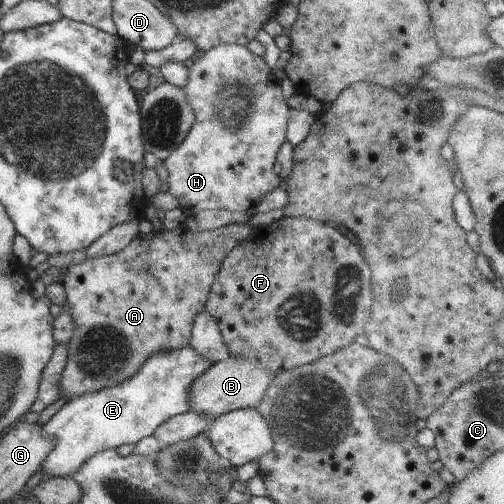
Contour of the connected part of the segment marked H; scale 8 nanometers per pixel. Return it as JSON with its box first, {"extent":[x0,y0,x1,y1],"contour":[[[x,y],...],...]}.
{"extent":[163,44,291,213],"contour":[[[221,44],[198,54],[198,60],[192,64],[189,68],[189,79],[186,86],[182,88],[185,92],[186,98],[192,107],[195,114],[194,122],[191,129],[188,131],[186,138],[180,143],[178,148],[174,149],[174,152],[170,153],[170,156],[163,162],[168,171],[168,185],[169,191],[174,198],[178,199],[180,207],[183,210],[187,210],[189,213],[198,212],[202,210],[213,211],[218,209],[224,209],[233,213],[245,213],[246,211],[256,210],[256,205],[268,194],[272,192],[276,187],[283,186],[283,179],[272,170],[274,162],[277,160],[277,154],[282,146],[282,143],[286,142],[287,136],[287,122],[289,119],[289,110],[291,109],[284,101],[282,97],[282,86],[280,79],[272,73],[270,67],[266,64],[262,57],[256,56],[247,46],[235,45],[235,44]]]}

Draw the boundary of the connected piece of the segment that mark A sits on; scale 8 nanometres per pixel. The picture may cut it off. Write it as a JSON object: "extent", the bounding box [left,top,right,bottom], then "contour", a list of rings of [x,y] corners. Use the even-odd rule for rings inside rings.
{"extent":[62,223,254,400],"contour":[[[240,223],[228,226],[213,231],[204,231],[195,233],[188,230],[184,224],[174,228],[171,231],[162,233],[149,233],[137,234],[126,248],[123,248],[120,252],[114,255],[105,255],[104,257],[88,258],[81,264],[68,267],[68,274],[65,276],[63,287],[66,293],[66,304],[70,308],[70,314],[73,318],[73,331],[71,339],[67,342],[68,346],[68,362],[65,368],[65,372],[62,376],[62,396],[67,400],[76,399],[79,396],[86,393],[92,393],[101,391],[102,389],[109,389],[120,386],[123,382],[126,382],[129,378],[132,378],[138,371],[144,367],[145,362],[154,355],[162,353],[163,351],[178,351],[186,347],[191,339],[191,332],[193,329],[193,322],[195,316],[203,311],[211,286],[214,280],[216,280],[217,272],[220,270],[223,260],[228,256],[228,253],[243,240],[246,240],[251,235],[254,229],[250,223]]]}

